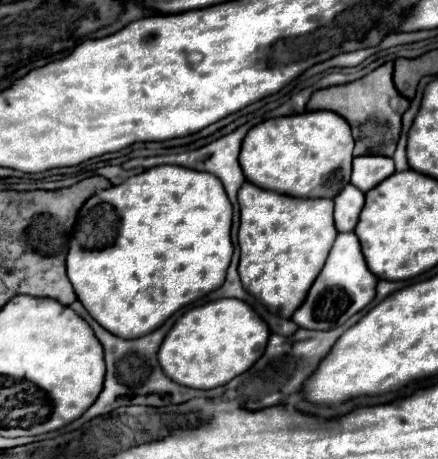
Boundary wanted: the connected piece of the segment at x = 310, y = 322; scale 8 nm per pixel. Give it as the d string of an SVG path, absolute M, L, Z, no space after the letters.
M340 232L330 248L324 268L320 270L316 282L310 286L306 300L292 314L292 320L300 328L308 330L332 330L342 326L350 316L368 306L376 294L376 276L368 272L366 260L360 252L360 244L354 232Z

